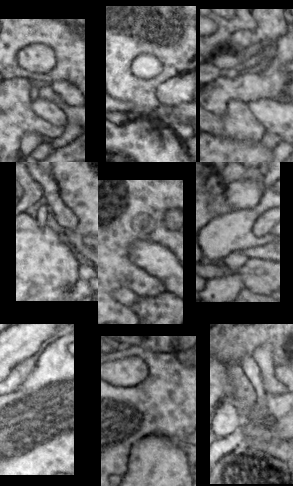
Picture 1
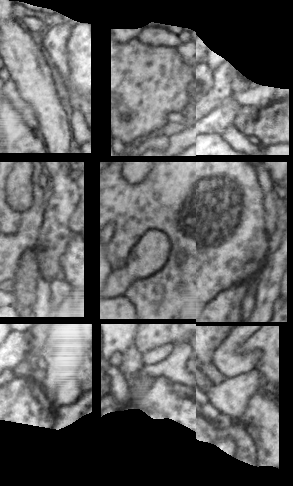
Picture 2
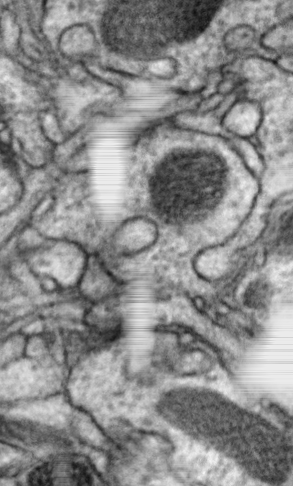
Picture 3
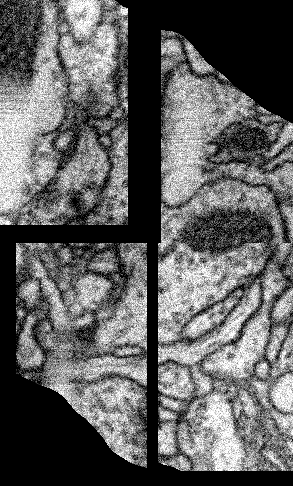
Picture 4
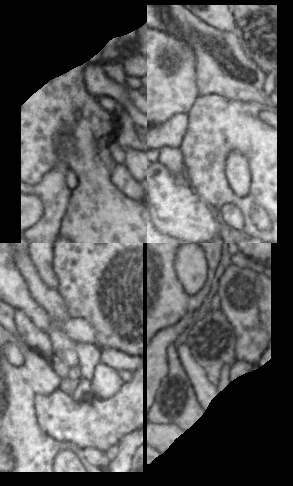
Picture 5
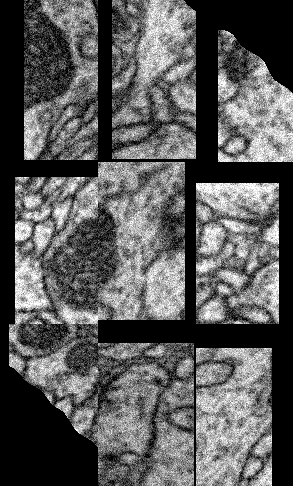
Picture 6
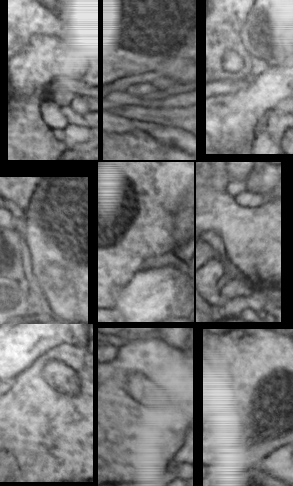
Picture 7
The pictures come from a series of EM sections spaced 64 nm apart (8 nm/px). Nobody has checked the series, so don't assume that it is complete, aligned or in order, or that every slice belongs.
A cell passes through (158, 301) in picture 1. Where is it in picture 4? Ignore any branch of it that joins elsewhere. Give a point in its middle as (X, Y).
(103, 262)

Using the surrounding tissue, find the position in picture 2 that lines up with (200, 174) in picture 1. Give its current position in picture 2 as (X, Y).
(183, 311)

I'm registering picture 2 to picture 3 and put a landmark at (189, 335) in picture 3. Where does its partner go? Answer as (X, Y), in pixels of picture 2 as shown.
(44, 177)

